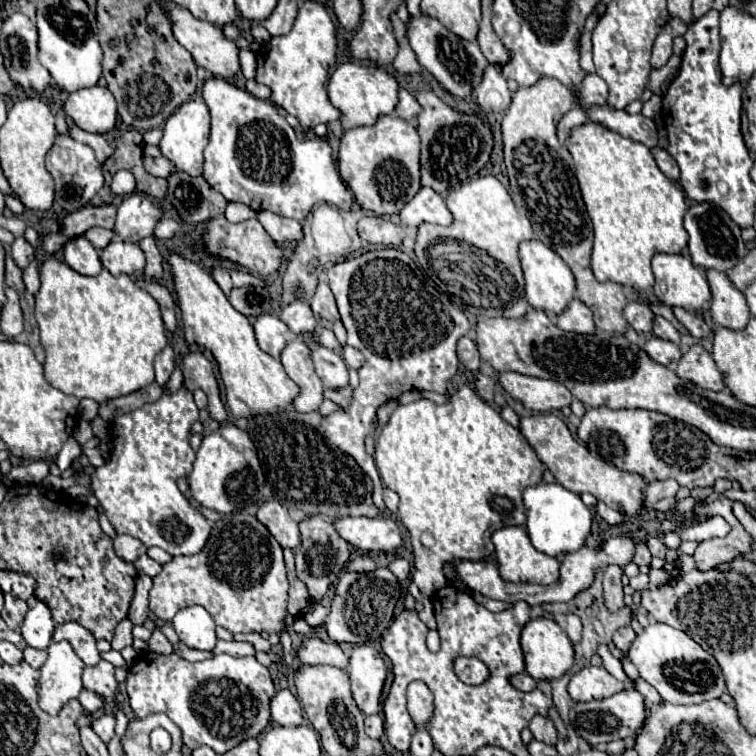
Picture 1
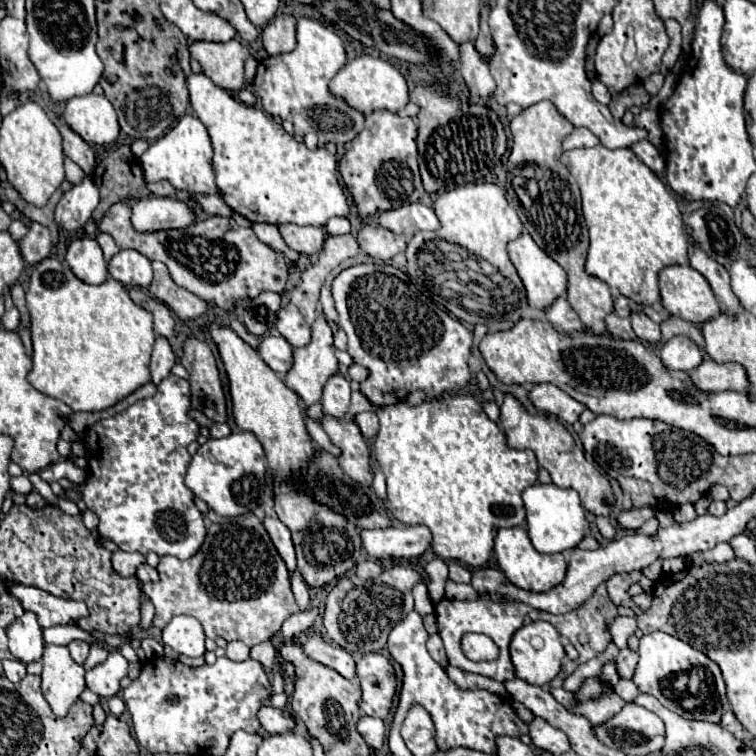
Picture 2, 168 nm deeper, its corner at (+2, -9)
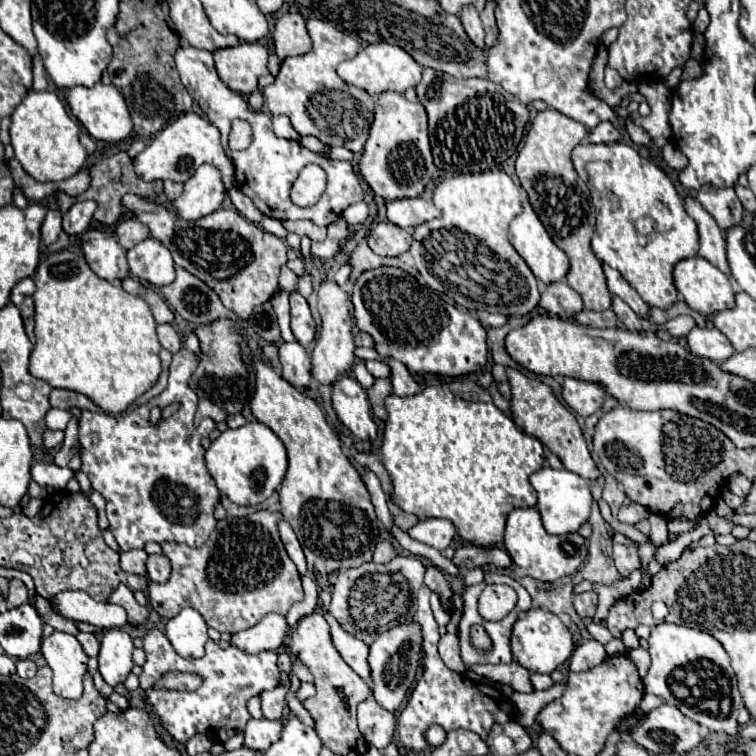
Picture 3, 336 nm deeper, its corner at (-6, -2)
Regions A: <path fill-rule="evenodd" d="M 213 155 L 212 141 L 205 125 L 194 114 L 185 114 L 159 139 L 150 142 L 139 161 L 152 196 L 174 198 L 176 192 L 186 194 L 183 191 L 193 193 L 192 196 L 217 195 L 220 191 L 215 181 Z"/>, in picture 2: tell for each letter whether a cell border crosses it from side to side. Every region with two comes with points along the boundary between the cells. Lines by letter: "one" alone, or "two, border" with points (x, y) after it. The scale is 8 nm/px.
A: two, border (147, 184), (152, 181), (165, 179), (176, 191)

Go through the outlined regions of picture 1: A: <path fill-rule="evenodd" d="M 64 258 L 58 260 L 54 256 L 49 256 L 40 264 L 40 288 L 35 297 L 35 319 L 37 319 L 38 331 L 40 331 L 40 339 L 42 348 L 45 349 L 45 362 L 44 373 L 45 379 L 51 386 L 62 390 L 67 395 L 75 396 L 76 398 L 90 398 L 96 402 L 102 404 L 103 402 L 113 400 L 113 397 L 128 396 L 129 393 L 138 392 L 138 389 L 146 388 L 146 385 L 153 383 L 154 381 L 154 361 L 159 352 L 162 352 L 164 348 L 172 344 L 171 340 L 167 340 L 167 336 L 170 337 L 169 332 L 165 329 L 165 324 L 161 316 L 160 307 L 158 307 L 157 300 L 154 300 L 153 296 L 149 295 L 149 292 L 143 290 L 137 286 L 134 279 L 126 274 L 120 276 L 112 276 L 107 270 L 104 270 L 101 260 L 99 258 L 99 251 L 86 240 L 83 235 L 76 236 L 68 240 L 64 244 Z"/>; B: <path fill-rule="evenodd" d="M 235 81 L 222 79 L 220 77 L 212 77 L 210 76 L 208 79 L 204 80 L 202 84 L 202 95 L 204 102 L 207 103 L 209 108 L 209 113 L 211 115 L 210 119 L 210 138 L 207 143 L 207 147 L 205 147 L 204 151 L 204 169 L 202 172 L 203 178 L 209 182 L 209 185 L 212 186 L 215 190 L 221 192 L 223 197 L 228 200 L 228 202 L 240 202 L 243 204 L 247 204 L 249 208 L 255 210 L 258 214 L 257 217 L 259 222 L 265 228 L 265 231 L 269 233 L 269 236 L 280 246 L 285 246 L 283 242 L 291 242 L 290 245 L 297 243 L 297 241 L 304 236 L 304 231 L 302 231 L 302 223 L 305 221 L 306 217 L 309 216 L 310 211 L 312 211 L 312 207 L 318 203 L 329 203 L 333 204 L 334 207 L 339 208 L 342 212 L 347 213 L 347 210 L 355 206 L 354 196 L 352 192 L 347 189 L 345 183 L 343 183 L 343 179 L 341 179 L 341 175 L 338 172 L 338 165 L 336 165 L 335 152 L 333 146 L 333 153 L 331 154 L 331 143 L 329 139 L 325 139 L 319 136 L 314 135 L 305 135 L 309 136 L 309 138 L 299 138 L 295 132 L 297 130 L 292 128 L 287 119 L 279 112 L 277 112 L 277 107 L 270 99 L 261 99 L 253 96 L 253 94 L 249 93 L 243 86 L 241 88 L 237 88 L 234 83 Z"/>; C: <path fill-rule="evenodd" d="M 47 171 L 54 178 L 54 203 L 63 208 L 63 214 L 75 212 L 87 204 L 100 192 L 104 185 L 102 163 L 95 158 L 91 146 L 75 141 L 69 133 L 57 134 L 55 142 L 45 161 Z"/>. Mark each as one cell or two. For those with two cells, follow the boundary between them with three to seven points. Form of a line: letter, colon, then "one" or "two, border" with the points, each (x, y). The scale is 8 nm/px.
A: two, border (63, 259), (71, 268), (84, 275), (95, 275), (103, 269)
B: two, border (258, 213), (262, 209), (266, 209), (284, 217), (296, 219), (301, 223)
C: one

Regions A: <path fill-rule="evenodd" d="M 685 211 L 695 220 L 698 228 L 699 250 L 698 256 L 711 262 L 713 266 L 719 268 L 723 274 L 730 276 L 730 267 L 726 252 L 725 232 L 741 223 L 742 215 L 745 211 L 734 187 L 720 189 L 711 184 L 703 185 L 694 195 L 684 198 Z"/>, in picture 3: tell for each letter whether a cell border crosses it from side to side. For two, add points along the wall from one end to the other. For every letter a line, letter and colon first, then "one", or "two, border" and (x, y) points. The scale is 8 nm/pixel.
A: two, border (694, 194), (698, 203), (724, 232)

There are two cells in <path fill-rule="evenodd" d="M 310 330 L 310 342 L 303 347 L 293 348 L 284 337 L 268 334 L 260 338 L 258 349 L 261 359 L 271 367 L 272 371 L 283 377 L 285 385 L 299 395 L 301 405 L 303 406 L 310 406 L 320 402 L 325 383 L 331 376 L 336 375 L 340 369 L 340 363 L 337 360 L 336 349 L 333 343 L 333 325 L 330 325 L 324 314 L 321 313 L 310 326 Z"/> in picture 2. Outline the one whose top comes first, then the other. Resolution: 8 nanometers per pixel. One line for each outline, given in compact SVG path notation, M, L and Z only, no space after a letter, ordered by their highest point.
M321 313L310 326L310 330L310 342L303 347L294 348L293 365L291 369L289 369L289 372L283 376L285 385L293 389L293 391L299 395L301 405L303 406L310 406L320 402L325 383L327 383L327 380L329 380L331 376L336 375L340 369L340 363L337 360L336 349L333 343L333 325L330 325L326 317L324 317L324 314Z
M271 334L260 338L258 354L280 377L285 376L293 365L294 348L284 337Z

